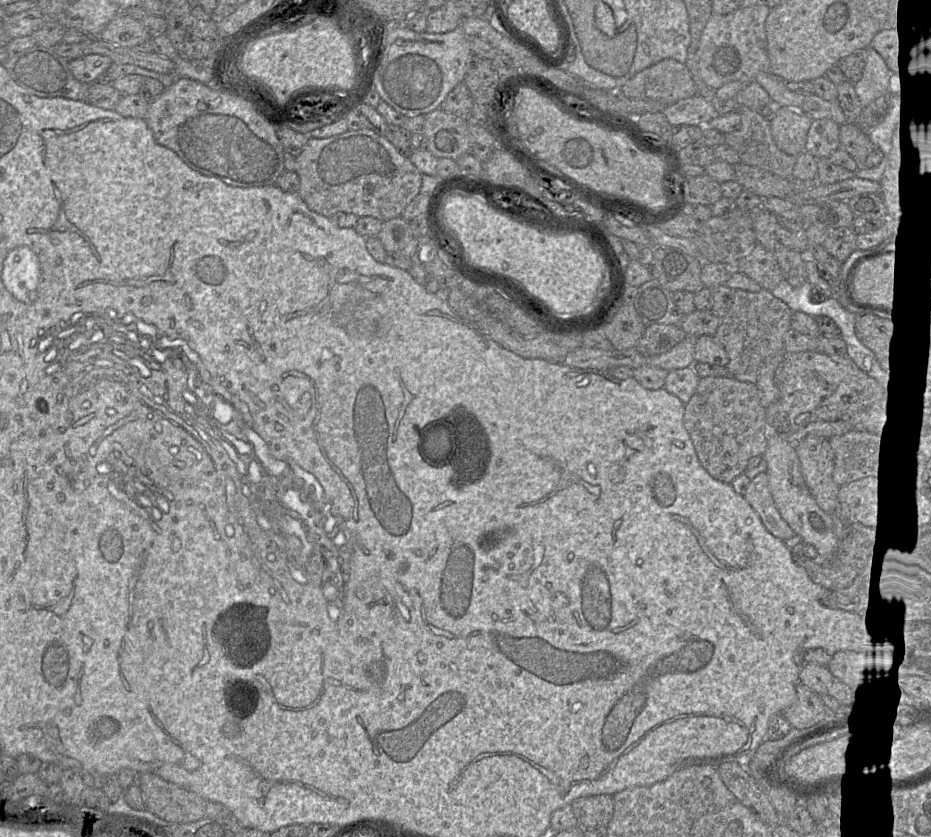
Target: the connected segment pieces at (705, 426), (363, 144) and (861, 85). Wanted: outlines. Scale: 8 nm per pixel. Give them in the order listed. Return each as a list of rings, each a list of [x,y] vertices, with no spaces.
[[[731,375],[700,378],[693,396],[685,405],[683,422],[701,465],[712,478],[723,483],[731,484],[746,471],[748,460],[753,456],[763,456],[767,448],[770,429],[766,422],[765,408],[761,405],[760,393],[755,384],[739,381]]]
[[[370,129],[348,130],[345,133],[328,138],[309,138],[303,146],[301,154],[296,157],[295,172],[298,174],[300,179],[298,194],[310,210],[326,217],[331,217],[338,212],[344,212],[352,213],[358,217],[371,216],[381,221],[386,221],[402,215],[406,206],[420,193],[423,176],[423,174],[421,174],[421,172],[410,161],[407,154],[404,154],[395,148],[385,136]]]
[[[871,47],[863,49],[865,66],[861,79],[854,84],[855,92],[863,107],[889,93],[890,70],[885,61]]]

